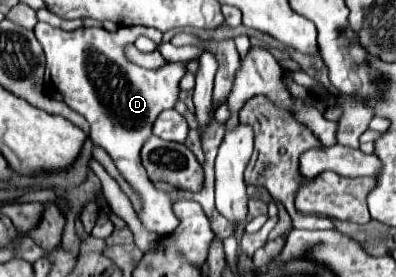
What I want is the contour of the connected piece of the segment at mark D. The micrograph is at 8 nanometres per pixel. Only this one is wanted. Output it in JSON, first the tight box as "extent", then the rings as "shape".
{"extent":[35,22,185,236],"shape":[[[39,22],[35,26],[35,36],[45,52],[45,91],[53,99],[61,100],[79,112],[91,126],[91,140],[105,148],[113,158],[125,180],[141,194],[143,210],[139,220],[147,230],[161,236],[173,234],[179,226],[167,192],[157,190],[141,164],[139,152],[143,142],[151,136],[151,122],[159,112],[173,108],[179,98],[179,80],[185,74],[185,64],[175,62],[159,70],[145,70],[125,60],[123,46],[129,42],[129,32],[153,32],[153,28],[131,26],[119,28],[117,32],[107,32],[105,28],[81,26],[71,32],[53,28]]]}

